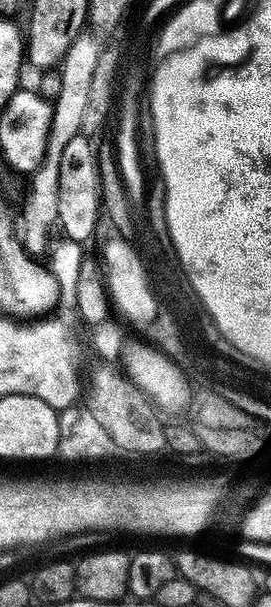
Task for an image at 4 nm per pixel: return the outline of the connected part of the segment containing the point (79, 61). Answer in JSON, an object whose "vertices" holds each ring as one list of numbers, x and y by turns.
{"vertices":[[84,31,79,34,79,37,69,47,69,51,63,57,57,69,57,72,61,75,61,95,57,95,57,99,53,102,51,130,47,136,45,155,41,159,37,171,30,174,29,181,31,181,31,186,27,189,27,198,23,201,23,209,21,205,21,236,23,245,28,253,36,259,42,258,43,252,44,254,48,252,49,246,53,241,53,238,51,239,51,232,56,232,59,224,59,216,57,215,57,187,61,183,61,154,65,151,69,139,78,137,84,132,82,120,85,114,85,107,88,106,89,91,92,86,93,71,96,70,97,57,101,55,102,51,103,45,101,41,98,41,90,31]]}

